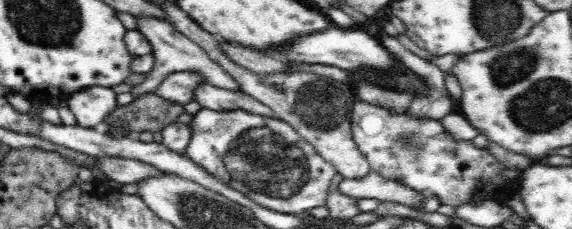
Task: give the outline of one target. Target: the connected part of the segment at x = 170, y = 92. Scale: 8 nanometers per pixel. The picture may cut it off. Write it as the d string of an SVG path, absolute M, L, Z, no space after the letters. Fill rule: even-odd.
M193 71L174 72L165 77L161 84L155 88L155 95L169 102L187 104L193 101L193 92L197 84L204 81L201 73Z

